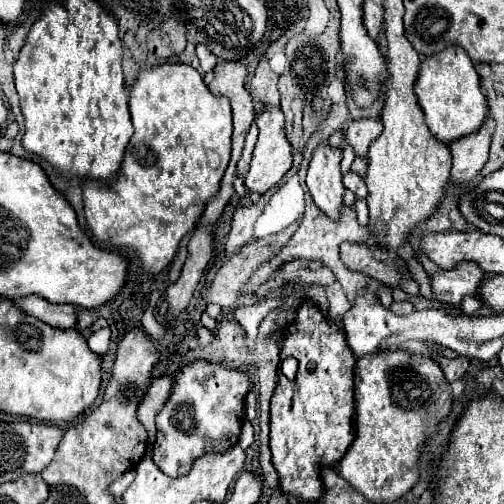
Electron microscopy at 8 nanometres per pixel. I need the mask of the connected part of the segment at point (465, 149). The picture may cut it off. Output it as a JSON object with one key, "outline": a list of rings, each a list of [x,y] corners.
{"outline":[[[484,126],[476,134],[460,138],[450,144],[450,152],[452,152],[450,180],[454,182],[454,186],[464,186],[480,174],[480,170],[488,162],[490,136],[492,136],[492,128]]]}

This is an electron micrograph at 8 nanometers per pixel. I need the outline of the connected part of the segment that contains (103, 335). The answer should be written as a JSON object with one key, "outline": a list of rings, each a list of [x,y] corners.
{"outline":[[[110,328],[94,330],[94,332],[90,334],[90,338],[88,338],[88,346],[90,346],[90,350],[102,356],[102,354],[108,350],[108,346],[110,346],[110,334],[112,334]]]}

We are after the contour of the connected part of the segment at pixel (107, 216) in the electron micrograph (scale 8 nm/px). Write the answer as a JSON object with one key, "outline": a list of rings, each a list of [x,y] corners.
{"outline":[[[162,64],[142,70],[130,90],[130,114],[134,136],[126,148],[120,180],[112,182],[112,186],[84,182],[84,212],[100,244],[136,256],[142,270],[148,276],[156,276],[172,262],[182,236],[196,228],[206,204],[220,190],[222,174],[230,162],[232,114],[228,98],[214,96],[202,76],[188,64]]]}

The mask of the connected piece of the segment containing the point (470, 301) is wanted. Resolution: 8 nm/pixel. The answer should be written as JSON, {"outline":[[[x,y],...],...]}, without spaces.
{"outline":[[[466,296],[464,300],[462,300],[462,304],[460,304],[460,308],[462,308],[462,312],[466,314],[466,316],[476,316],[480,310],[482,310],[482,300],[478,300],[478,298],[470,298],[470,296]]]}

